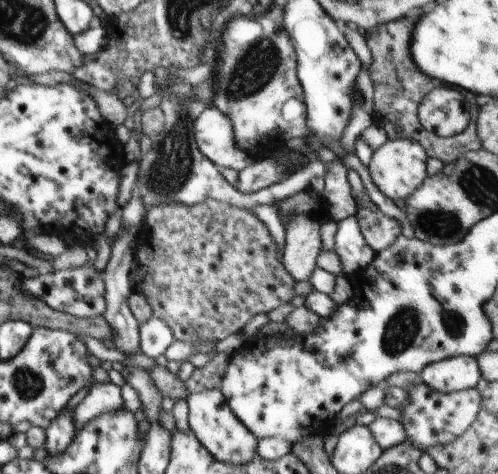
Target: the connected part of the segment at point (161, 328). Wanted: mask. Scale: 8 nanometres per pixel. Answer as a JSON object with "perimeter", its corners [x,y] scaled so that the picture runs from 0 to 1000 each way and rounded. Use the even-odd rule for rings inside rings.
{"perimeter":[[[309,667],[279,684],[279,705],[283,741],[309,757],[329,747],[353,715],[337,684]]]}

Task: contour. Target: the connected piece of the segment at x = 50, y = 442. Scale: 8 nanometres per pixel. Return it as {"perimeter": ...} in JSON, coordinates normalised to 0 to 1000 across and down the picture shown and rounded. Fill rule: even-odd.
{"perimeter":[[[124,865],[112,886],[104,886],[104,895],[92,903],[90,945],[96,962],[124,962],[133,954],[133,945],[145,937],[149,920],[153,920],[153,903],[145,890],[147,865]]]}

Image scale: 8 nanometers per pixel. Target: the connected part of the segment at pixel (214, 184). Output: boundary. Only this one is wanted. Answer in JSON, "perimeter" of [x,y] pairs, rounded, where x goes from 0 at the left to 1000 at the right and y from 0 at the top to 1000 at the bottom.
{"perimeter":[[[317,141],[307,150],[309,179],[313,177],[313,198],[323,205],[321,228],[331,245],[329,274],[321,287],[305,297],[305,312],[283,327],[277,342],[277,373],[269,392],[277,392],[281,418],[289,422],[289,435],[301,441],[305,435],[329,435],[329,430],[373,430],[390,435],[402,430],[418,418],[478,435],[478,439],[546,439],[558,435],[558,426],[586,418],[590,409],[602,409],[622,397],[624,380],[631,376],[651,376],[659,346],[643,338],[622,338],[618,346],[566,380],[558,388],[536,392],[526,401],[490,409],[470,392],[464,392],[434,348],[418,338],[398,312],[390,287],[390,257],[396,245],[416,226],[390,200],[384,177],[367,167],[351,162],[351,143]]]}

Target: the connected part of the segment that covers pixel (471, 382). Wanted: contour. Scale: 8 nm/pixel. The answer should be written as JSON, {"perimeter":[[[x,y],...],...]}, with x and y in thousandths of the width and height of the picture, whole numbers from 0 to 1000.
{"perimeter":[[[928,749],[861,768],[843,795],[859,819],[892,831],[952,821],[968,791],[958,753]]]}

